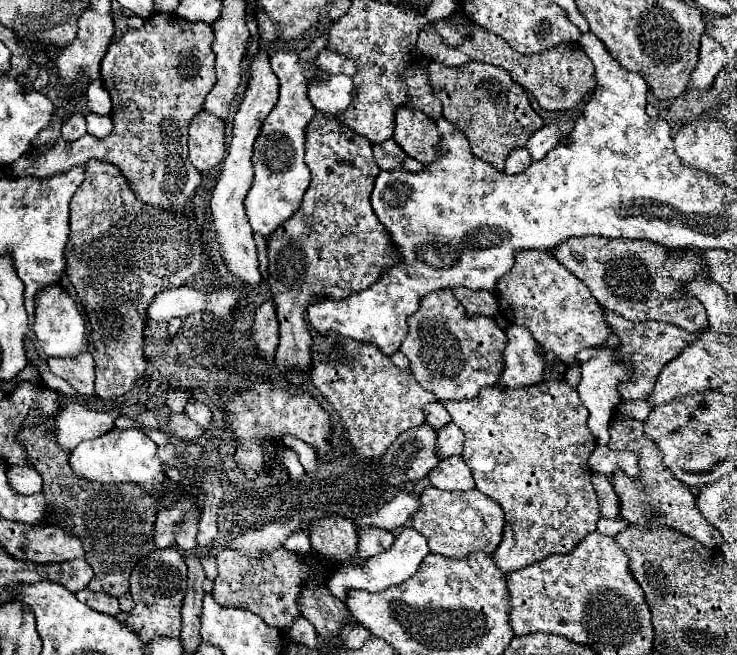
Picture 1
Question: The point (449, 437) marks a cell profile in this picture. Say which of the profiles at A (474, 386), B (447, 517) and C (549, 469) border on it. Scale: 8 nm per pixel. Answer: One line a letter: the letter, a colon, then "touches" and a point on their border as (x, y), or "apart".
A: apart
B: apart
C: touches (462, 433)

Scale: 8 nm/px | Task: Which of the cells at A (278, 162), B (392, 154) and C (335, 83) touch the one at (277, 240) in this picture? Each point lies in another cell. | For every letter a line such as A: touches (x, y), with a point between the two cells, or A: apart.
A: touches (308, 178)
B: touches (375, 159)
C: touches (325, 113)

